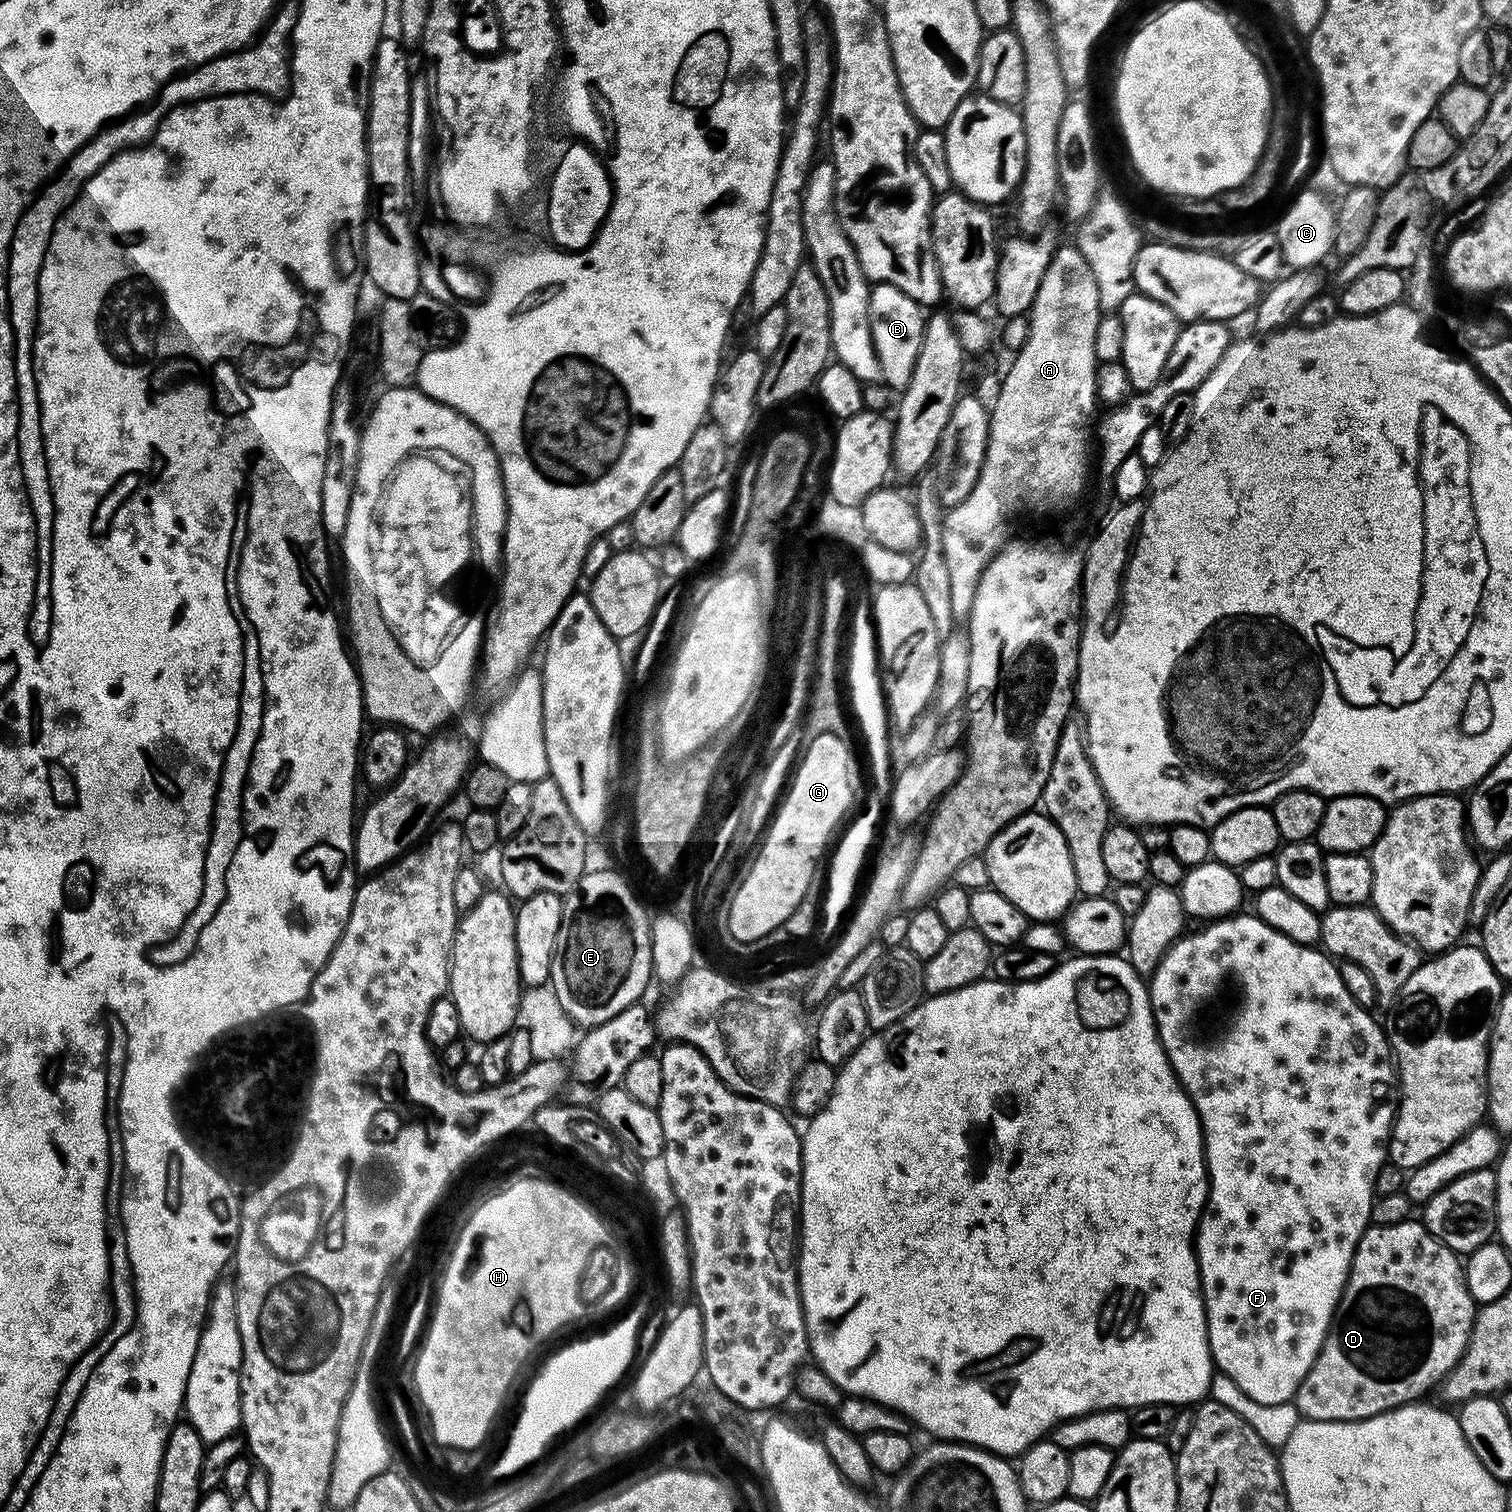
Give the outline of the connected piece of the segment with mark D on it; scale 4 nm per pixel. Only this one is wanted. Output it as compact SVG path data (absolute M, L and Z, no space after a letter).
M1409 1218L1396 1224L1372 1224L1360 1238L1353 1255L1351 1268L1348 1272L1348 1281L1343 1288L1340 1301L1332 1316L1332 1323L1326 1333L1324 1344L1316 1356L1309 1372L1297 1389L1294 1405L1306 1420L1365 1420L1388 1412L1391 1408L1399 1408L1401 1404L1410 1404L1419 1401L1428 1391L1435 1389L1438 1382L1443 1381L1449 1371L1460 1362L1460 1357L1468 1348L1468 1339L1472 1333L1472 1323L1476 1320L1478 1305L1473 1300L1470 1290L1464 1281L1464 1265L1461 1257L1450 1246L1434 1238L1419 1219Z

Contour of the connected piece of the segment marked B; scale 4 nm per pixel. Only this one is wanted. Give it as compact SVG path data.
M876 284L868 297L868 316L872 320L872 341L884 371L884 380L889 388L903 390L912 376L922 346L925 309L902 290L889 284Z

